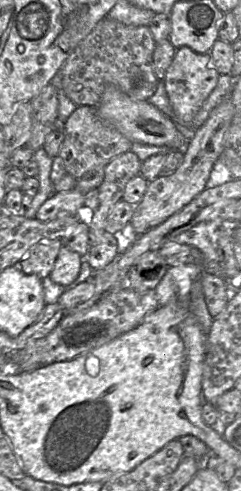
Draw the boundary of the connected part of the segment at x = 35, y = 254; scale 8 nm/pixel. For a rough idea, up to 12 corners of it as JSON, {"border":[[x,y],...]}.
{"border":[[60,239],[37,243],[18,263],[25,274],[50,275]]}

